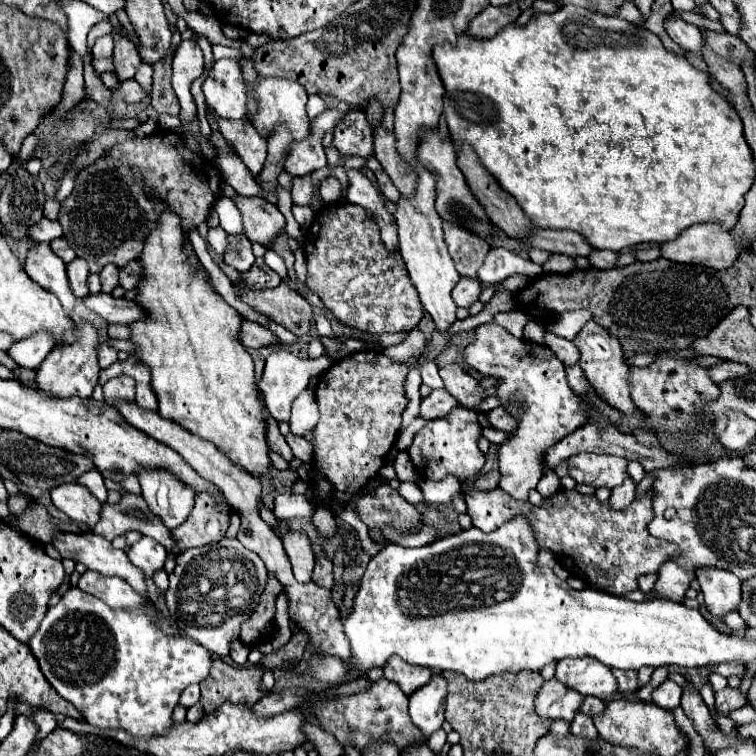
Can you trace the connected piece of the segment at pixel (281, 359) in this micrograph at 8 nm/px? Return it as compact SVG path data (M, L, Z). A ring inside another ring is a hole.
M287 351L271 353L265 361L265 371L263 371L263 377L259 381L259 389L263 393L263 401L265 401L265 407L271 413L271 417L277 421L289 421L293 399L307 389L309 377L321 375L325 369L331 367L331 363L333 361L329 355L321 355L319 359L299 359Z

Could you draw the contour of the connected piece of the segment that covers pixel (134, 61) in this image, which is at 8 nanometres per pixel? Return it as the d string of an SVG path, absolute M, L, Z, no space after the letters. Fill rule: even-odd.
M113 29L113 39L115 39L115 53L113 53L115 73L117 73L119 81L133 79L133 75L141 63L137 49L135 49L135 43L131 41L129 35L123 35L117 29Z

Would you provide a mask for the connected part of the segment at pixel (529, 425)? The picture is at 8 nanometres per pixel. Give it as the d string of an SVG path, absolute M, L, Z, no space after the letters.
M495 321L479 325L475 333L477 341L465 347L463 359L483 377L495 377L499 381L495 397L501 401L501 407L519 421L517 429L511 431L511 437L499 445L499 487L515 501L527 501L529 491L537 487L537 481L545 473L541 453L583 425L583 405L567 385L565 365L561 365L549 347L517 339Z

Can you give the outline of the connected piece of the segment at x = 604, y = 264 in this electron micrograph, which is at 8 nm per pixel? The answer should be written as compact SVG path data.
M593 249L593 253L587 259L597 269L609 269L609 267L615 265L617 253L615 251L599 251L599 249Z

